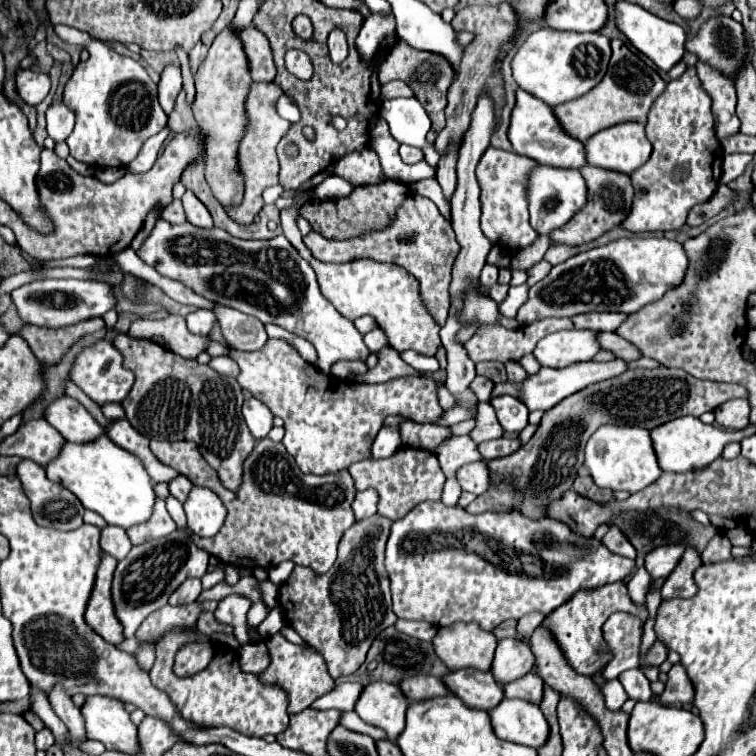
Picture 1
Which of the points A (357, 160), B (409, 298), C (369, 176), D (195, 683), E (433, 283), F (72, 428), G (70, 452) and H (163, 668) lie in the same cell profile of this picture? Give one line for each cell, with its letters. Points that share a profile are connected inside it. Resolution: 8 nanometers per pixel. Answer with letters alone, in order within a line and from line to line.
A C
B
D H
E
F
G

